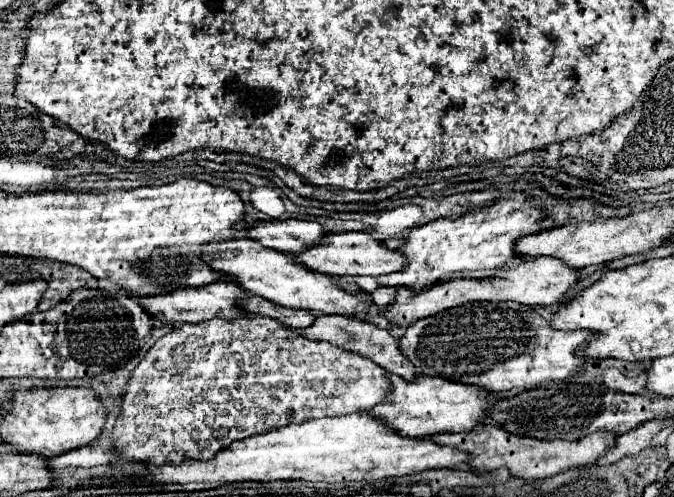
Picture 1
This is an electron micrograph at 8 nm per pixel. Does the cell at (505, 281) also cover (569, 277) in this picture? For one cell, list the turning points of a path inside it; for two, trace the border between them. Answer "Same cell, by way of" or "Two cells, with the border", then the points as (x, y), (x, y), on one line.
Same cell, by way of (537, 280)

